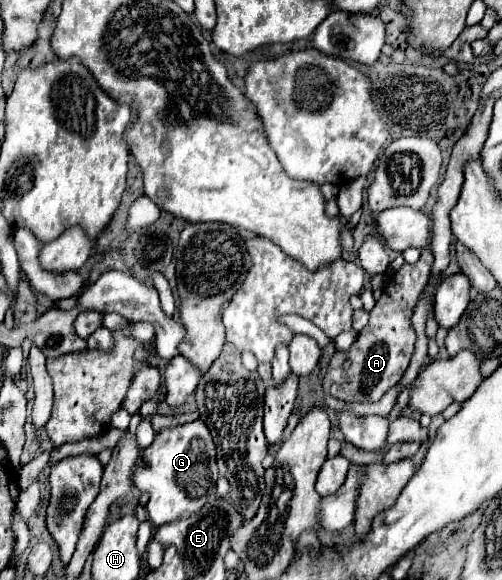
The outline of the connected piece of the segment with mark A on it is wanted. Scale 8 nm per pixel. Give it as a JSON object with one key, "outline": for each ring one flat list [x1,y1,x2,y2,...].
{"outline":[[422,251,418,263,414,265,404,263,398,273,390,275,390,279,384,285,382,297,370,311,370,323,358,333,358,339,352,343,346,355,352,361,350,369,342,367,344,355,334,353,328,373,324,377,324,393,346,403,378,403,382,395,402,379,416,343,416,333,410,325,412,307,428,281,432,263,434,263,432,251]]}

